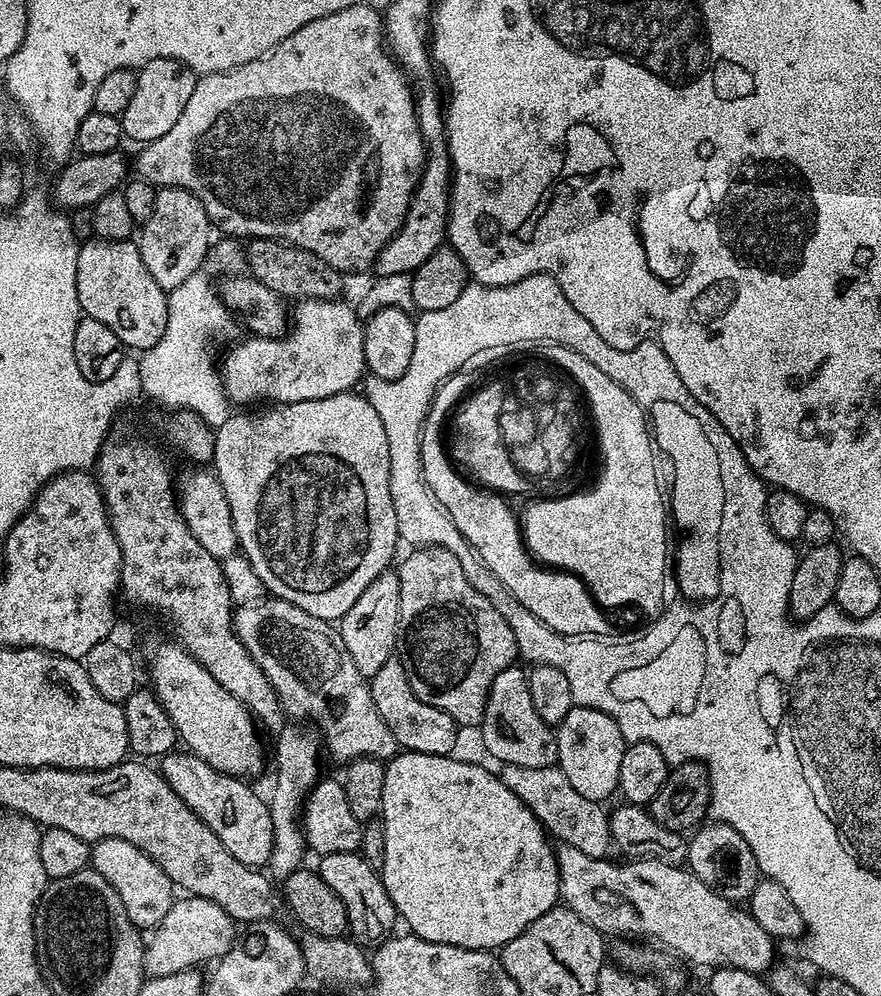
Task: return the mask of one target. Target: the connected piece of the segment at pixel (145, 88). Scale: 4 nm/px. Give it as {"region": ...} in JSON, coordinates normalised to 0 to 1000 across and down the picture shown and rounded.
{"region":[[[175,58],[175,62],[166,62],[158,68],[154,77],[157,86],[148,106],[143,106],[136,117],[136,126],[146,142],[156,141],[156,146],[162,147],[175,139],[184,139],[184,135],[191,134],[198,122],[202,122],[207,110],[211,110],[211,101],[220,94],[225,76],[198,58]]]}

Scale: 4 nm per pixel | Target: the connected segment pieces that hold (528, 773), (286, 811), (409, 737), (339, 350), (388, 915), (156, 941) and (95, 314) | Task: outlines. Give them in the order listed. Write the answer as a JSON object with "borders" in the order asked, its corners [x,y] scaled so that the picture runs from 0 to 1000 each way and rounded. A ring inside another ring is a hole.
{"borders":[[[[568,767],[565,771],[568,784],[608,818],[611,825],[616,829],[628,844],[652,849],[652,853],[661,853],[675,863],[689,860],[690,851],[696,850],[695,834],[690,824],[691,816],[686,815],[687,808],[679,803],[665,801],[656,797],[652,789],[647,789],[642,777],[633,769],[616,771],[615,769],[583,769],[582,767]]],[[[323,726],[321,733],[312,740],[313,788],[309,791],[309,799],[303,800],[306,825],[311,825],[311,849],[302,871],[308,883],[313,886],[320,886],[333,873],[346,866],[347,848],[343,830],[343,812],[345,802],[353,797],[359,784],[365,779],[363,775],[364,742],[353,730],[339,731],[336,727],[339,726]]],[[[452,661],[439,663],[420,681],[422,700],[429,717],[434,717],[434,725],[443,729],[443,737],[447,737],[451,748],[455,752],[479,757],[497,757],[506,759],[516,756],[518,735],[520,729],[497,709],[488,709],[488,705],[479,705],[474,697],[470,697],[470,689],[465,689],[465,681],[461,681],[461,673]]],[[[389,300],[342,301],[330,310],[329,328],[322,337],[311,339],[283,336],[268,345],[252,361],[254,397],[264,407],[286,408],[289,402],[304,402],[310,407],[352,404],[356,400],[375,400],[379,396],[401,393],[415,377],[412,357],[413,325],[405,310],[389,305]]],[[[407,854],[388,857],[370,857],[362,860],[361,874],[363,881],[388,902],[388,910],[393,910],[395,919],[395,936],[398,943],[410,950],[430,950],[446,939],[445,931],[452,928],[449,911],[443,906],[443,898],[438,898],[438,890],[434,886],[429,872],[420,869]]],[[[209,898],[203,902],[196,903],[188,922],[184,922],[184,926],[177,929],[171,937],[171,940],[174,939],[173,944],[170,940],[170,943],[167,945],[163,954],[165,981],[192,980],[193,978],[212,976],[227,970],[222,968],[229,967],[230,964],[237,964],[237,966],[249,964],[269,947],[270,936],[268,940],[268,932],[270,932],[269,925],[262,924],[257,918],[257,914],[252,914],[252,910],[247,910],[234,902]]],[[[103,240],[94,242],[89,251],[86,286],[92,314],[125,327],[142,350],[175,347],[188,331],[191,293],[175,283],[170,271],[166,271],[166,263],[161,263],[158,248],[150,241]]]]}

